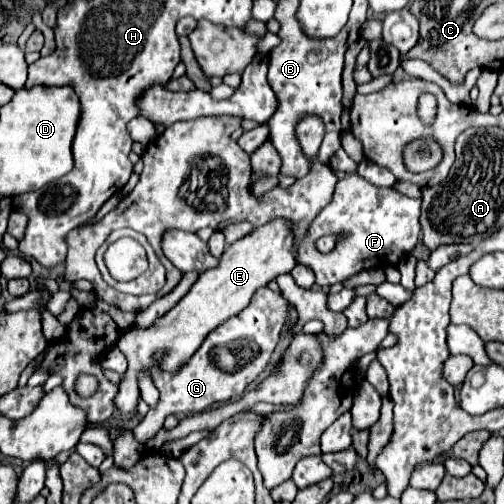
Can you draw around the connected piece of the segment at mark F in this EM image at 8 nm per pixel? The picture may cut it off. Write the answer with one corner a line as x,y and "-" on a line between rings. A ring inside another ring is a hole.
347,175
337,181
333,199
309,225
307,235
299,243
297,263
309,267
315,273
315,283
319,287
331,287
341,283
363,269
373,265
397,265
401,257
409,255
417,241
421,239
419,225
421,199
411,199
395,191
393,187
377,187
359,175
-
329,233
347,233
333,253
317,253
315,241

